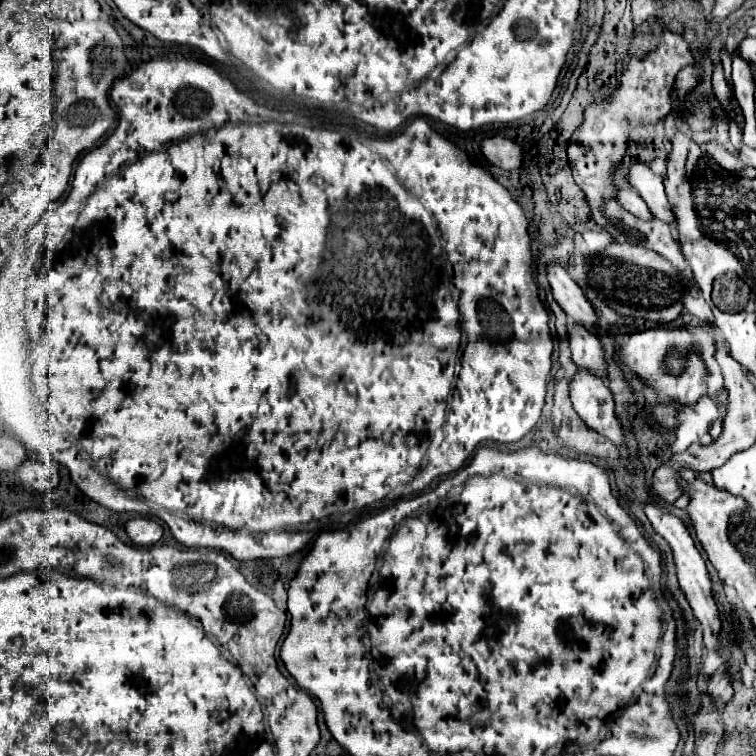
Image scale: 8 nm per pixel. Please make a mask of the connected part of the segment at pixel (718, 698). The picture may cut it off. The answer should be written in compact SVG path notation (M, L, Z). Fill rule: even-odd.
M721 666L715 670L715 674L707 680L707 694L713 698L715 704L727 704L733 698L733 688L729 684L729 674L727 666Z

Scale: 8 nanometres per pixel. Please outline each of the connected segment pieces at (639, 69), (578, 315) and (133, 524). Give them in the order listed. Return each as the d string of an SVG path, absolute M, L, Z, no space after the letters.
M665 30L661 38L661 46L657 52L649 54L645 60L635 60L631 58L625 64L623 78L619 90L613 94L613 102L603 106L603 104L591 104L585 110L585 122L573 132L571 144L569 144L569 164L573 170L573 178L579 184L579 188L585 192L587 202L591 206L593 218L599 226L603 226L607 232L611 232L611 226L615 224L617 232L623 232L629 244L643 246L647 250L659 252L663 258L667 258L685 278L685 282L691 286L691 294L699 296L697 284L693 280L691 270L687 268L683 254L679 250L679 242L671 234L671 226L667 222L661 222L657 218L651 220L641 220L629 212L625 212L613 198L615 188L611 182L611 170L619 166L619 162L625 156L627 140L631 136L631 124L635 122L645 122L645 124L655 124L659 118L667 116L669 110L673 110L673 102L669 98L669 92L673 90L675 76L681 68L693 62L691 50L681 34Z
M551 262L547 266L547 280L555 302L563 308L569 320L581 322L581 324L595 324L597 316L591 302L585 298L583 290L571 280L571 276L565 272L567 270L557 262Z
M143 516L129 520L125 524L125 530L127 530L131 542L137 546L153 546L155 542L159 542L159 538L163 534L163 528L159 526L157 520L143 518Z

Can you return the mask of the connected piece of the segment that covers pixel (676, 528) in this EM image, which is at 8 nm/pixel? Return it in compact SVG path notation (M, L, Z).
M651 504L645 506L645 514L647 514L651 526L655 528L655 532L657 532L659 536L663 536L663 538L669 542L671 550L673 550L679 586L681 586L681 590L685 592L687 602L689 602L695 618L697 618L697 620L701 622L701 626L703 626L703 642L705 642L707 650L711 652L711 650L715 650L715 646L717 646L717 642L719 642L719 632L721 632L721 622L719 622L719 620L721 620L721 618L719 618L717 604L715 604L715 600L713 600L711 580L709 580L709 574L707 574L707 566L705 566L705 562L703 562L699 550L695 548L695 542L693 542L689 530L687 530L687 526L685 526L677 516L667 514L667 512L663 512L661 508L651 506Z

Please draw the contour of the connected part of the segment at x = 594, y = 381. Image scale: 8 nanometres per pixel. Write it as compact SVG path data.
M577 368L569 382L569 396L575 412L587 426L615 444L623 444L623 430L613 412L613 396L599 374L587 374L587 370Z

